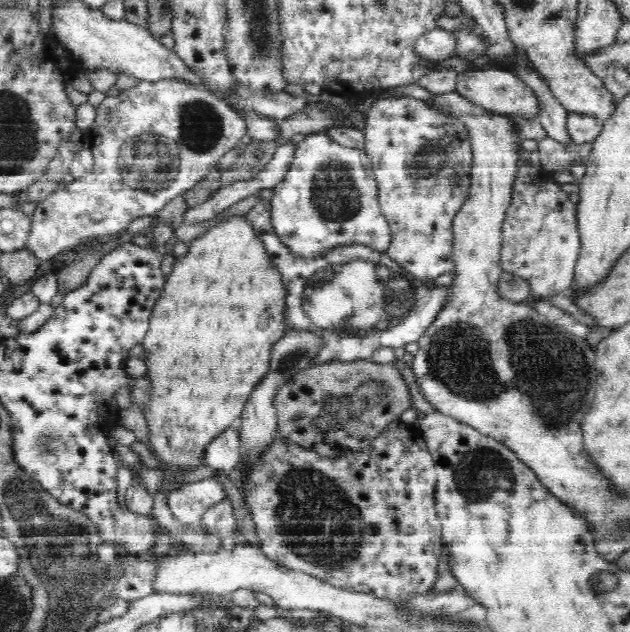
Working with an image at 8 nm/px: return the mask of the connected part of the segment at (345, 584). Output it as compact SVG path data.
M402 418L395 419L386 426L386 429L378 434L373 440L373 444L366 450L359 450L357 453L349 452L341 458L325 458L319 456L311 450L300 448L297 444L288 442L286 438L273 440L263 456L257 458L257 462L247 470L244 485L244 499L246 507L252 515L255 522L256 532L261 539L260 550L265 556L272 561L279 563L286 569L300 571L305 574L314 576L319 580L325 581L334 587L342 589L351 589L355 592L367 593L377 598L385 598L397 604L406 601L413 596L427 594L431 592L438 572L437 567L440 565L441 554L444 554L444 544L441 536L441 525L437 524L437 511L435 506L435 487L437 475L434 470L434 460L428 451L426 442L423 441L422 433L419 433L411 424L403 422Z

